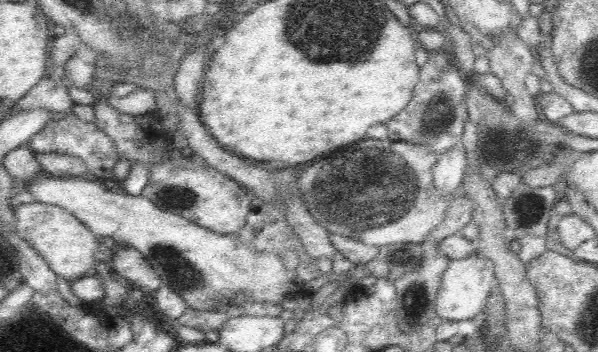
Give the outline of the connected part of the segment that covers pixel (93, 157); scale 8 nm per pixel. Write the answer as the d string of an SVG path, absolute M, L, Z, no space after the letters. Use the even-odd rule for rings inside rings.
M73 115L66 116L56 122L51 120L44 128L36 132L36 135L29 142L34 154L67 153L80 158L86 163L88 175L92 174L93 179L95 179L95 176L98 181L114 178L114 167L119 160L114 141L107 135L101 134L92 125L81 123Z

